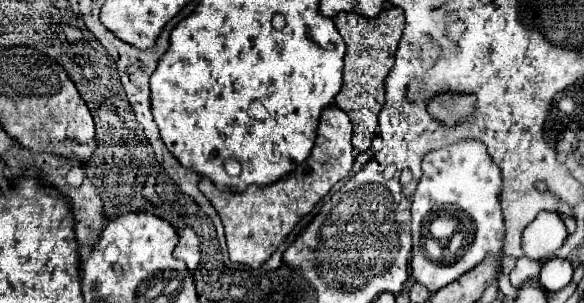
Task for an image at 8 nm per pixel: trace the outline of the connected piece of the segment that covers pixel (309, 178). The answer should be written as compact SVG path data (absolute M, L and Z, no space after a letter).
M328 106L320 116L320 126L316 130L314 148L294 174L270 184L270 186L248 186L240 194L220 192L212 180L202 178L200 190L214 204L216 212L222 218L226 228L226 242L232 262L246 264L250 268L260 268L276 248L286 240L286 236L296 228L296 224L312 212L312 208L330 192L330 188L346 178L352 170L354 148L350 144L352 138L352 122L344 110L336 106Z

